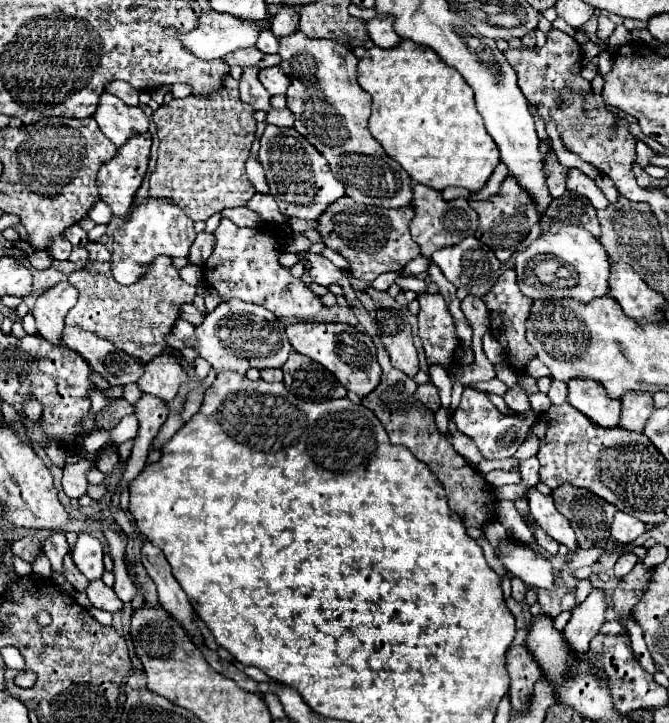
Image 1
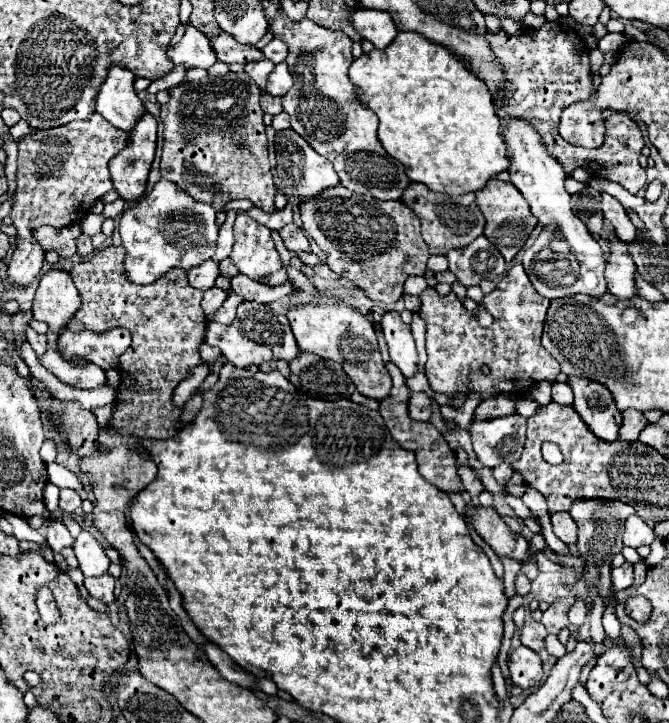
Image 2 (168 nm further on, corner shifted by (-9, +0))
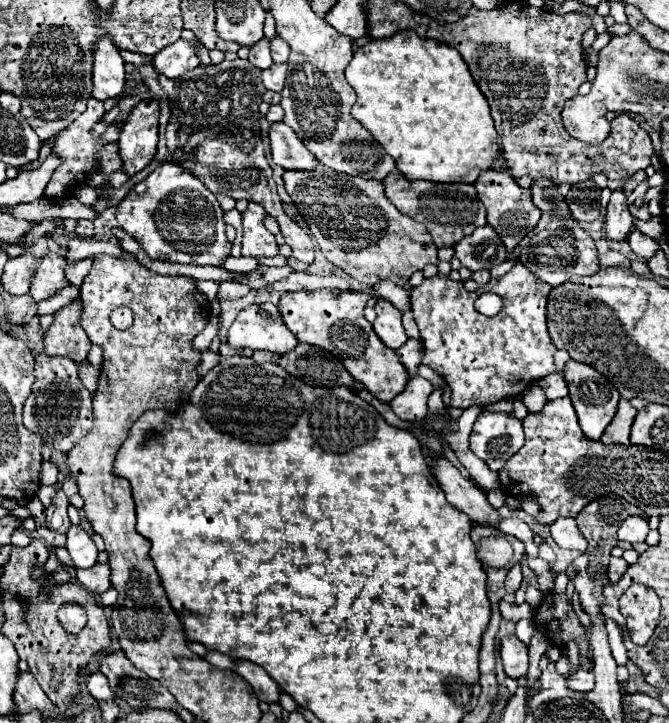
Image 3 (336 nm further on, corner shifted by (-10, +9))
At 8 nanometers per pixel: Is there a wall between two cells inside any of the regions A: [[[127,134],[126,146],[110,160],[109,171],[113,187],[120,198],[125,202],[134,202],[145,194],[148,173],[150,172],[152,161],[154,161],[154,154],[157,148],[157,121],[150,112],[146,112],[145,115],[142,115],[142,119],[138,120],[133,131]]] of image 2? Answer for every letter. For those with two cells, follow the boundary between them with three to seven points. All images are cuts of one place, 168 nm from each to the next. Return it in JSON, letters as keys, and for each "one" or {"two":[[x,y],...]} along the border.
{"A":"one"}

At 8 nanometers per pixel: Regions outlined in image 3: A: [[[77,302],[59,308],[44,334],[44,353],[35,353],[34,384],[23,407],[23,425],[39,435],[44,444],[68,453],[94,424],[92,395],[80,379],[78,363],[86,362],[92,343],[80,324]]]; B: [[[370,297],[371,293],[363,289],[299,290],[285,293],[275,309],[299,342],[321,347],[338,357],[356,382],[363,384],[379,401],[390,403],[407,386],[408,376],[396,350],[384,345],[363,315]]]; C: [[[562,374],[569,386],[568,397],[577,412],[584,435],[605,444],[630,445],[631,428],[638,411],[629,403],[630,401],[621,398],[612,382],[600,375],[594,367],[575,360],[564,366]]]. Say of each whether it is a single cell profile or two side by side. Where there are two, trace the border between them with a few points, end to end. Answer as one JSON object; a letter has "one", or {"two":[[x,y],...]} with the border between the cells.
{"A":{"two":[[44,352],[51,356],[70,358],[77,364]]},"B":"one","C":{"two":[[621,398],[618,401],[614,416],[604,429],[600,439]]}}

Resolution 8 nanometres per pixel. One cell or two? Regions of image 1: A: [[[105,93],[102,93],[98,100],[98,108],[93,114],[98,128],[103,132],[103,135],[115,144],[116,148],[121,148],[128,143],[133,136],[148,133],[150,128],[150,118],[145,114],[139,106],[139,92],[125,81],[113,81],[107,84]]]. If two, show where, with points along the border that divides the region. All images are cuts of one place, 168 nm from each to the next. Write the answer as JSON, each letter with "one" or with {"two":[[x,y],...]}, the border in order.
{"A":{"two":[[106,90],[117,95],[130,105],[138,105]]}}

